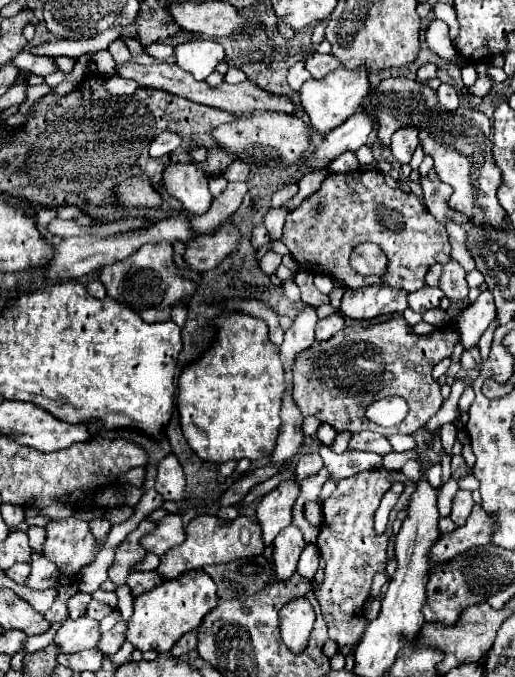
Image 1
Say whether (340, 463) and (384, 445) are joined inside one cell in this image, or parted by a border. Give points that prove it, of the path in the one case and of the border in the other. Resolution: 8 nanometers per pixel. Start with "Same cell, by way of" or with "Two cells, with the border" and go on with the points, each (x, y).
Two cells, with the border (347, 451), (371, 452), (374, 454), (382, 455), (383, 457)

